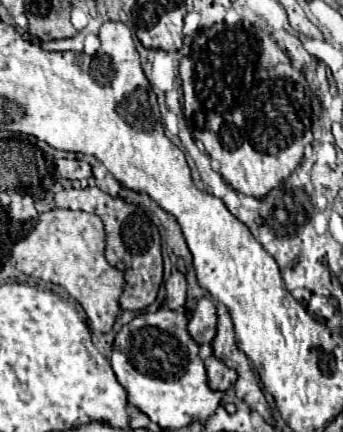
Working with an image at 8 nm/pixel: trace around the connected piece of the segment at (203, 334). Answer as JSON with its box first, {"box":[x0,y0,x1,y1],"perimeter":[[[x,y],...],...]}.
{"box":[189,299,217,345],"perimeter":[[[199,299],[197,307],[189,319],[189,335],[201,345],[211,343],[217,333],[217,315],[215,315],[215,303],[207,299]]]}

